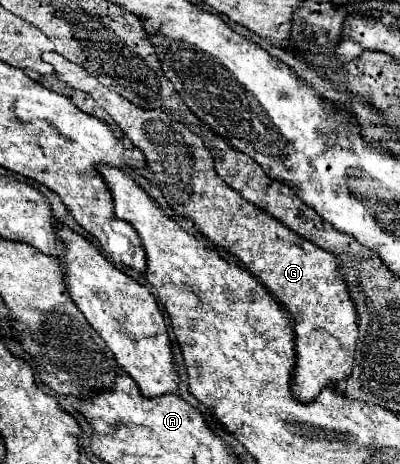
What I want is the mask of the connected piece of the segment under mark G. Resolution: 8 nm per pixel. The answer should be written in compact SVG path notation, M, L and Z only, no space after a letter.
M44 52L42 60L54 66L54 74L68 88L90 94L106 110L132 144L144 154L148 170L158 180L166 202L176 216L194 222L196 230L210 244L232 254L238 264L256 276L262 286L286 308L294 320L294 378L290 392L300 402L312 402L322 388L344 380L352 372L354 346L358 338L356 310L348 296L344 278L338 274L338 258L314 246L302 236L290 232L270 214L246 202L240 194L224 184L214 172L214 160L202 138L184 124L174 122L162 110L142 110L104 88L84 68L72 64L58 52Z

